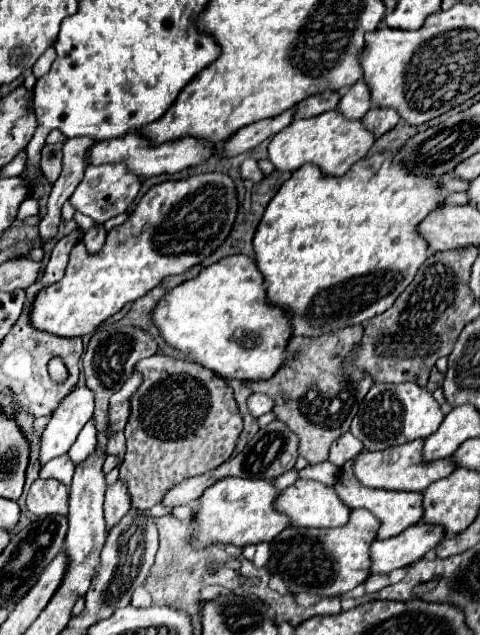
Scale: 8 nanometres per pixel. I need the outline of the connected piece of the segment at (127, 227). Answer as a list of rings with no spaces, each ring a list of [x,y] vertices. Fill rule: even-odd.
[[[223,172],[189,176],[185,180],[165,180],[151,186],[129,218],[121,226],[111,228],[105,248],[99,254],[87,254],[83,242],[71,250],[65,276],[37,292],[29,310],[31,326],[63,338],[91,334],[103,320],[147,294],[165,276],[181,274],[199,264],[205,258],[205,244],[207,256],[219,248],[235,216],[235,184]]]

